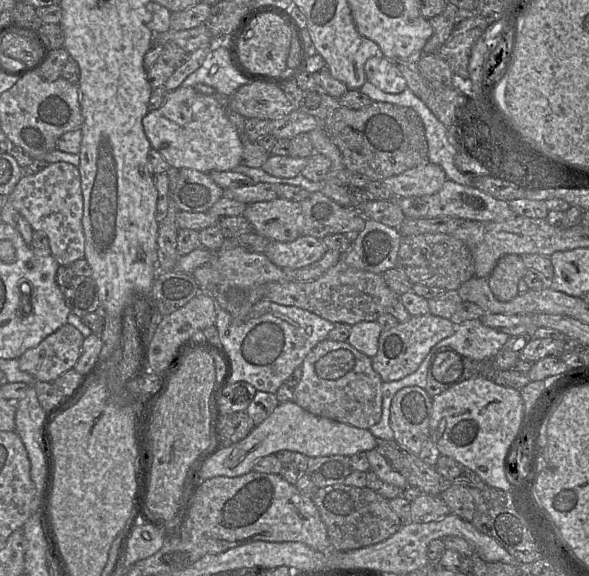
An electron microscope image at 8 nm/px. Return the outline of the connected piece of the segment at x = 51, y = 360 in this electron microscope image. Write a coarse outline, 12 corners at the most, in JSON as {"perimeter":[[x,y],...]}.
{"perimeter":[[66,323],[18,358],[36,381],[74,368],[84,338]]}

